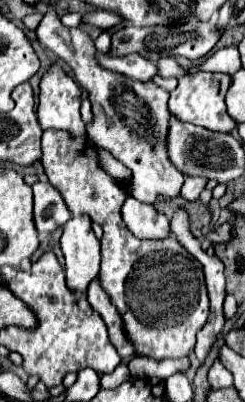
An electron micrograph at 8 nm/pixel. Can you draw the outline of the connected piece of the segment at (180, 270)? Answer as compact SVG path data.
M43 131L43 155L41 165L45 169L47 179L59 189L69 211L73 215L91 215L95 223L103 227L101 241L101 285L109 293L111 301L117 305L127 337L135 343L137 353L151 359L173 359L185 357L195 347L195 335L205 325L209 315L209 297L203 279L201 263L187 253L187 249L175 239L169 237L165 241L143 241L131 235L121 219L121 207L129 197L127 185L123 181L107 175L97 157L97 145L87 139L87 135L79 135L79 139L71 139L67 131Z

